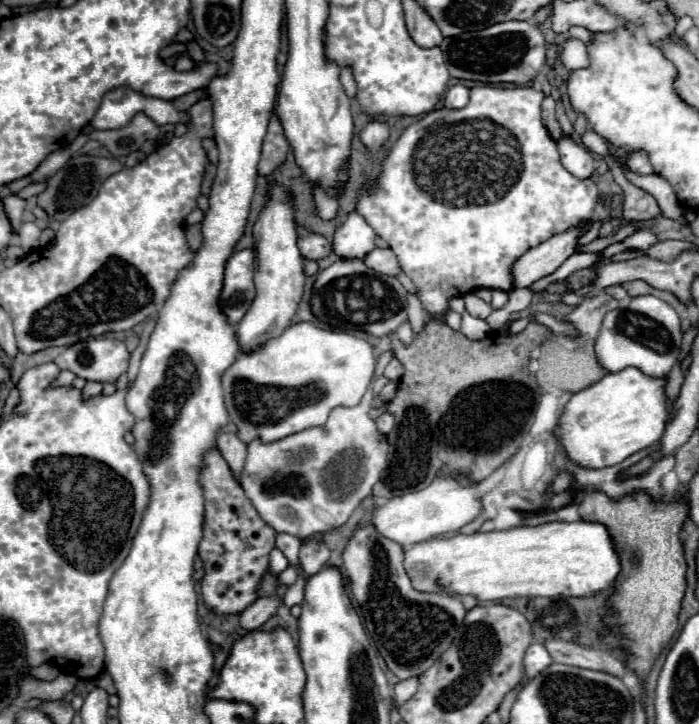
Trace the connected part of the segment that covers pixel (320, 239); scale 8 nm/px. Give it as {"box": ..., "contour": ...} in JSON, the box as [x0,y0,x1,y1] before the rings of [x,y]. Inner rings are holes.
{"box":[298,226,330,260],"contour":[[[298,226],[298,238],[298,248],[308,260],[320,260],[330,252],[330,242],[324,236],[308,234],[302,226]]]}

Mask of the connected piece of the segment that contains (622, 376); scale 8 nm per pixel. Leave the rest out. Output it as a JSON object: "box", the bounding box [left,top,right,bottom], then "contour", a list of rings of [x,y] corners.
{"box":[556,366,672,468],"contour":[[[630,366],[630,368],[624,368],[622,372],[606,374],[600,382],[574,394],[572,400],[566,404],[566,410],[564,410],[564,414],[558,422],[558,430],[556,430],[568,458],[582,466],[588,466],[588,468],[604,468],[604,466],[620,464],[634,452],[640,452],[640,450],[656,444],[666,432],[666,422],[670,418],[670,408],[672,408],[670,400],[666,396],[666,384],[668,384],[666,378],[646,376],[642,370]]]}

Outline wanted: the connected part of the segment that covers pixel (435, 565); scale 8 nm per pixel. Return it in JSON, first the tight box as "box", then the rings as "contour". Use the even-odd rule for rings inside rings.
{"box":[406,522,622,602],"contour":[[[550,522],[542,526],[520,526],[502,532],[476,532],[470,536],[456,534],[452,538],[432,538],[406,550],[406,572],[414,588],[420,592],[446,590],[448,594],[472,594],[482,602],[504,598],[590,598],[614,588],[622,570],[616,542],[608,528],[600,522]]]}

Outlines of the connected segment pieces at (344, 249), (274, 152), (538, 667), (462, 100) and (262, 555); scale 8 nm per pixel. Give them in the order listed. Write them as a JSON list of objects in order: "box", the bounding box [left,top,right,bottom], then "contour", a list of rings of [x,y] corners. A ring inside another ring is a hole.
[{"box":[334,212,376,260],"contour":[[[352,212],[346,222],[334,234],[334,252],[340,258],[364,260],[370,250],[374,250],[376,232],[366,224],[366,220]]]},{"box":[258,116,288,176],"contour":[[[276,116],[270,118],[270,128],[266,132],[266,140],[262,146],[262,160],[258,164],[258,174],[270,176],[272,170],[286,158],[288,152],[288,142],[284,138],[282,126]]]},{"box":[524,642,552,680],"contour":[[[534,642],[524,656],[524,670],[526,670],[524,680],[532,680],[538,672],[548,668],[550,664],[552,664],[552,656],[546,652],[546,646],[540,642]]]},{"box":[444,84,470,108],"contour":[[[462,84],[452,86],[444,96],[444,106],[446,108],[464,108],[468,102],[470,102],[470,90]]]},{"box":[198,446,276,614],"contour":[[[212,446],[204,454],[200,486],[204,490],[204,536],[198,546],[198,556],[204,562],[202,598],[206,608],[216,614],[240,614],[258,598],[258,586],[268,570],[268,554],[274,548],[276,530],[262,522],[244,496],[218,446]]]}]

